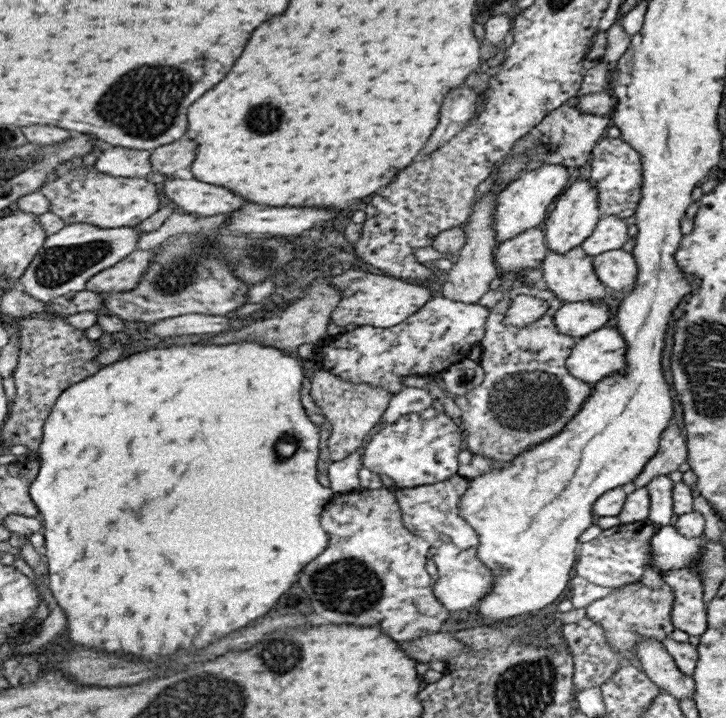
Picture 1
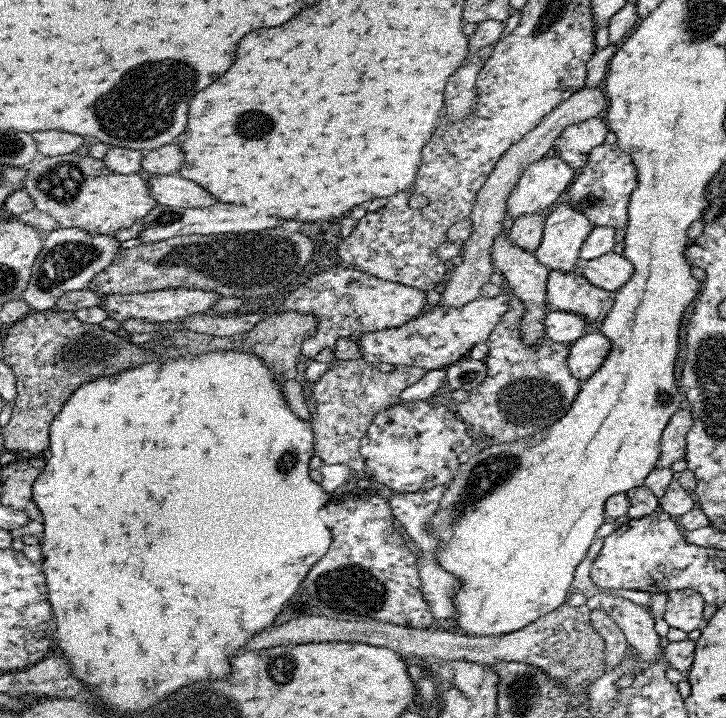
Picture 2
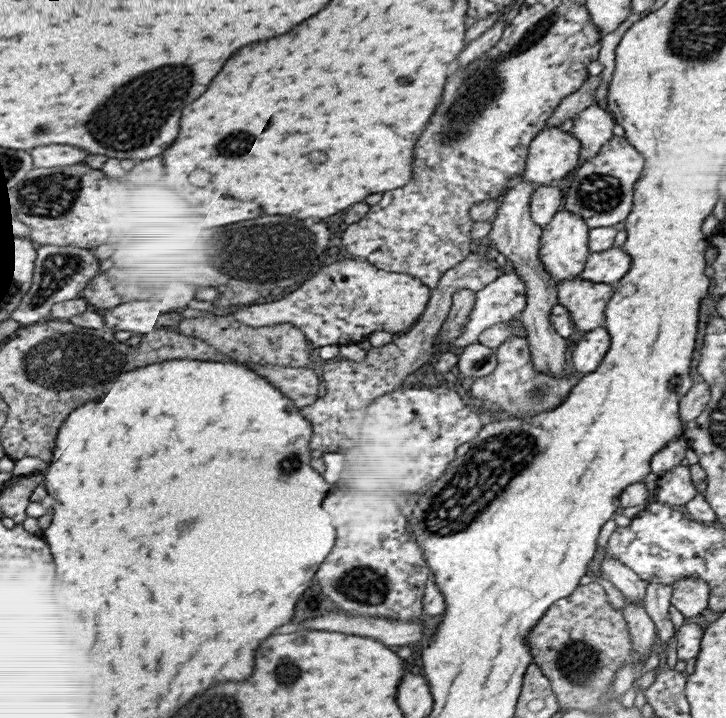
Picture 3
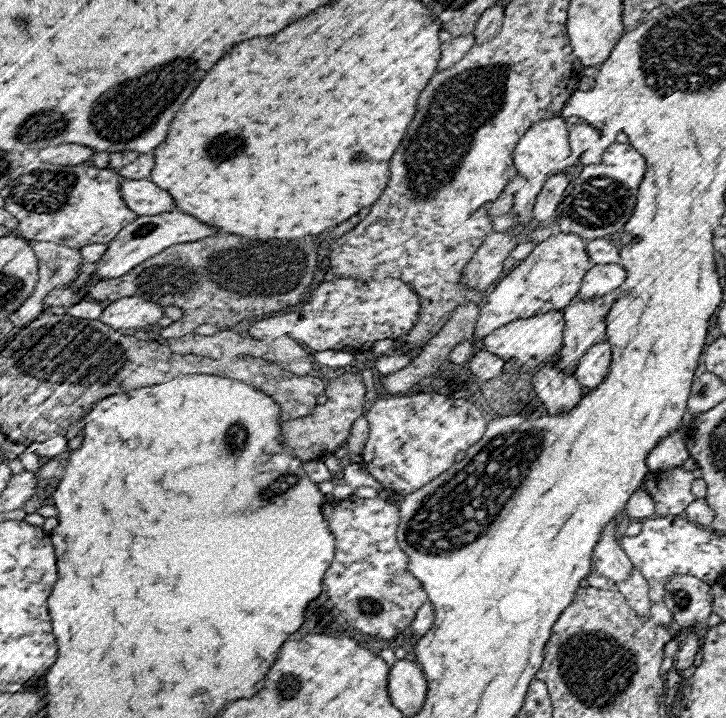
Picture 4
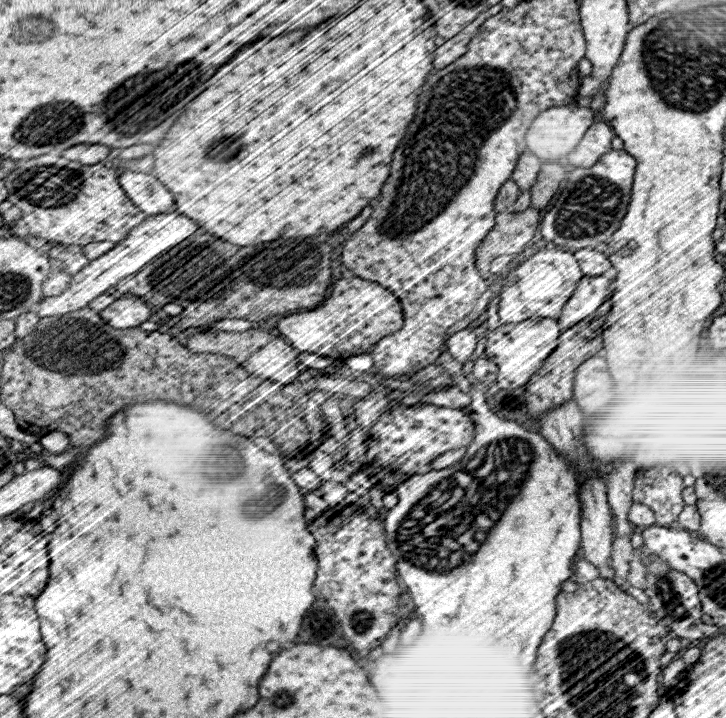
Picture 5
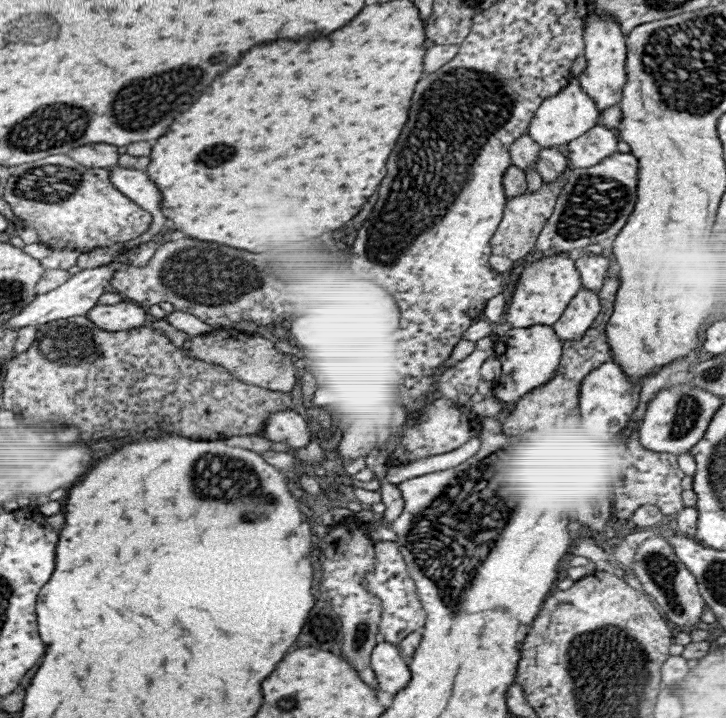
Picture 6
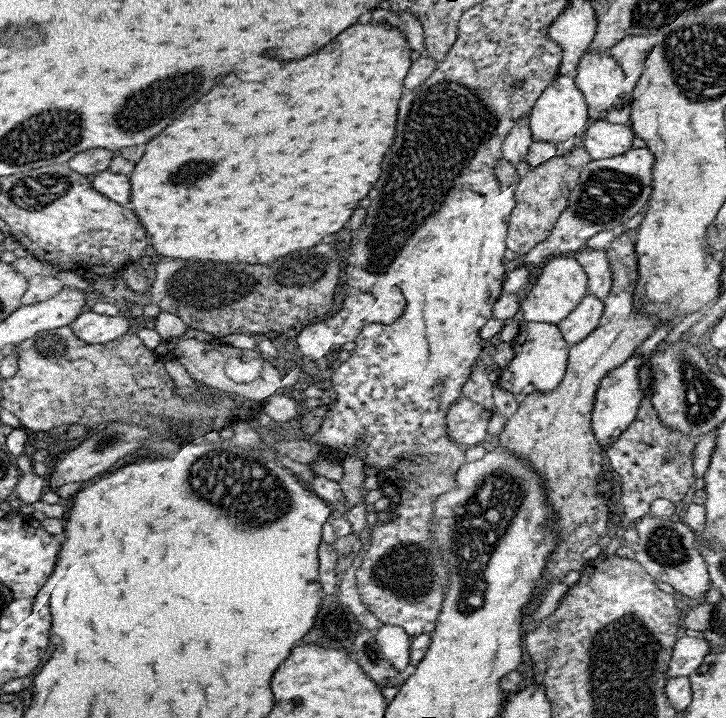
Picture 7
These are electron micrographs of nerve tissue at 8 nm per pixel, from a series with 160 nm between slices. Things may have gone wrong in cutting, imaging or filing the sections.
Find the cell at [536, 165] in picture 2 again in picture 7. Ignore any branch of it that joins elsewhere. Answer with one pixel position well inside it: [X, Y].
[559, 114]

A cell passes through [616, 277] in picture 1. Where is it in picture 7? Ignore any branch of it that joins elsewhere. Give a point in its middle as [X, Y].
[584, 320]

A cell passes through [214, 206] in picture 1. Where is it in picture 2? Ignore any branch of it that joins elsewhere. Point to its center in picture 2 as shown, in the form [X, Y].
[177, 192]

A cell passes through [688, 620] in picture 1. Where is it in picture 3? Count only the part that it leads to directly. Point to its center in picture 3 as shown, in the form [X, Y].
[689, 596]

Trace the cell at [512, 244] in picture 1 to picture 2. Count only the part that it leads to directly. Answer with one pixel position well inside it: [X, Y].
[526, 233]

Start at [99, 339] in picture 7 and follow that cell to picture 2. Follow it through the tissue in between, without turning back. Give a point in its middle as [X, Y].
[165, 304]

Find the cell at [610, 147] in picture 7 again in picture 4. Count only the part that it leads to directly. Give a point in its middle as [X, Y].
[583, 141]

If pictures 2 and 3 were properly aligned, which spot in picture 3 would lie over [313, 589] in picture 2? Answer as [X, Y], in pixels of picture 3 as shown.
[320, 578]

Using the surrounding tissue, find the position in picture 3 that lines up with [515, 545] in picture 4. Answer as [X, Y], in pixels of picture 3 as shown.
[513, 539]

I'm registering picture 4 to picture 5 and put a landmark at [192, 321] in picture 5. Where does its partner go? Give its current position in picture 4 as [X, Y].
[183, 326]

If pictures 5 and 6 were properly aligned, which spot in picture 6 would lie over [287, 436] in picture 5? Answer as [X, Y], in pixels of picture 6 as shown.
[287, 436]

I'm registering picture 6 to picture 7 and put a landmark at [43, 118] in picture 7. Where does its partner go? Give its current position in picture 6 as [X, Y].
[52, 110]

